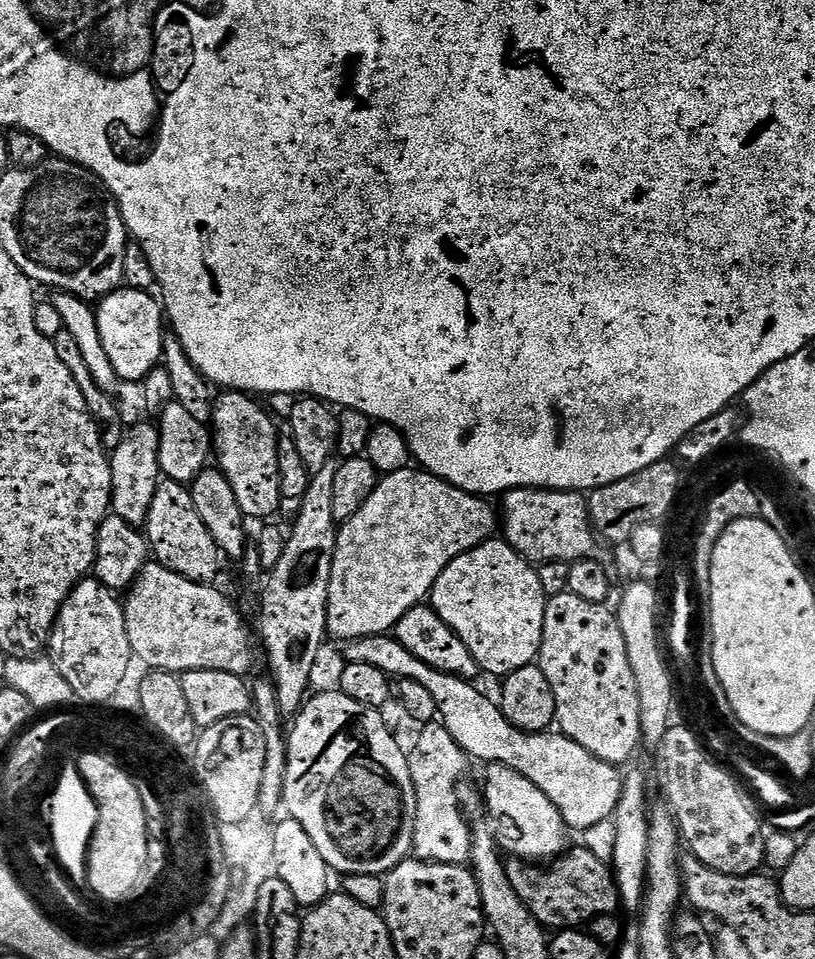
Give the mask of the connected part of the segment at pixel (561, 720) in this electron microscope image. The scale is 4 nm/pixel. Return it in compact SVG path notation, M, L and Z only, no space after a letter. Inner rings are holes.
M570 591L548 597L538 667L542 674L546 674L550 690L554 690L555 723L558 728L560 724L559 731L606 763L624 766L635 754L636 747L642 744L640 703L634 670L630 670L630 658L626 654L626 638L622 638L620 618L610 609L608 604L586 602L586 598L578 598Z

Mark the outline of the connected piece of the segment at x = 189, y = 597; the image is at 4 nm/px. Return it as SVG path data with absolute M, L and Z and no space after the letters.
M149 562L131 588L127 589L123 601L126 618L126 634L130 638L133 657L145 664L145 669L157 672L197 672L198 670L222 670L226 674L247 677L256 652L252 649L254 636L248 633L246 625L240 621L240 612L212 584L195 584L192 580L174 574L166 566Z

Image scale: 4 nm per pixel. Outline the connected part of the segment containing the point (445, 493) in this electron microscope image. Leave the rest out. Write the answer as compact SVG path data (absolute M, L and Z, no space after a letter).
M416 466L387 473L374 494L366 498L366 506L362 506L354 518L343 521L336 533L328 595L328 636L347 642L391 633L406 610L429 599L442 570L446 570L454 558L493 539L495 532L492 531L498 528L498 512L488 504L491 503L487 499L471 496Z

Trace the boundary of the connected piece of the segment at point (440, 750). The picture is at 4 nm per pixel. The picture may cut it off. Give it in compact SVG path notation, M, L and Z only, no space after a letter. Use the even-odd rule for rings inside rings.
M433 722L424 725L417 748L408 754L410 778L414 782L416 795L416 825L414 826L414 842L412 852L415 859L429 860L432 864L462 864L467 865L472 858L473 825L460 807L460 785L468 772L470 757L462 750L462 746L444 728L443 723Z

